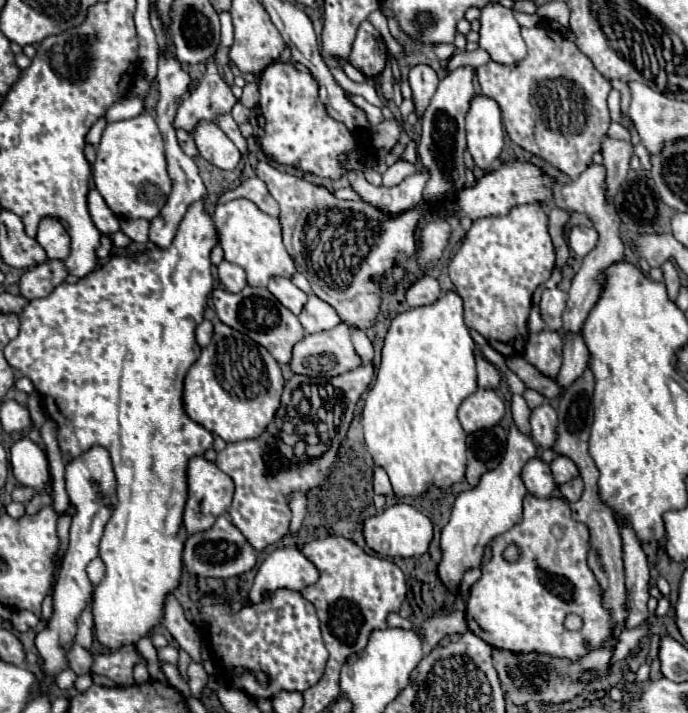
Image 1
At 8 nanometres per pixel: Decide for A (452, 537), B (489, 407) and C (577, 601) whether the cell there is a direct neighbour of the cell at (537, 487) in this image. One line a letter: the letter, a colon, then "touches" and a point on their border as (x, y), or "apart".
A: touches (521, 475)
B: apart
C: touches (540, 495)

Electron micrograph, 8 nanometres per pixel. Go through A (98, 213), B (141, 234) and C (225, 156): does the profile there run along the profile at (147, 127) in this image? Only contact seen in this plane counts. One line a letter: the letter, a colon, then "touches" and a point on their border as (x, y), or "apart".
A: touches (106, 202)
B: touches (134, 218)
C: apart

